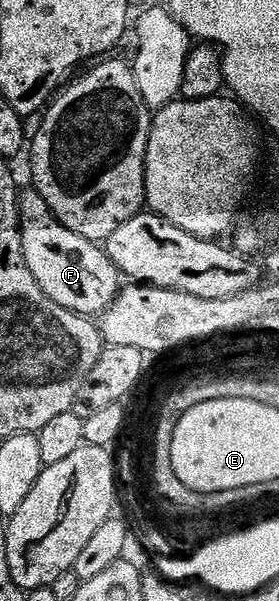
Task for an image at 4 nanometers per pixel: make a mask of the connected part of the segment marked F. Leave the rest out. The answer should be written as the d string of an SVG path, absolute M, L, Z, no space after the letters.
M36 188L21 190L19 224L21 225L21 251L31 276L39 288L55 304L76 314L100 316L113 305L123 289L123 275L115 263L105 255L98 243L87 240L67 228L51 212L47 200Z

